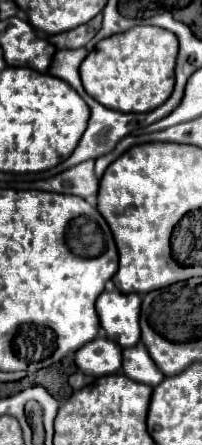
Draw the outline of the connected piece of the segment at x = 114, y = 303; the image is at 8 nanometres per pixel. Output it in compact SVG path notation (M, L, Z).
M112 280L107 282L105 290L109 292L103 292L95 304L101 328L105 330L107 338L117 342L121 348L135 346L141 338L141 330L139 330L141 298L139 294L117 292Z

